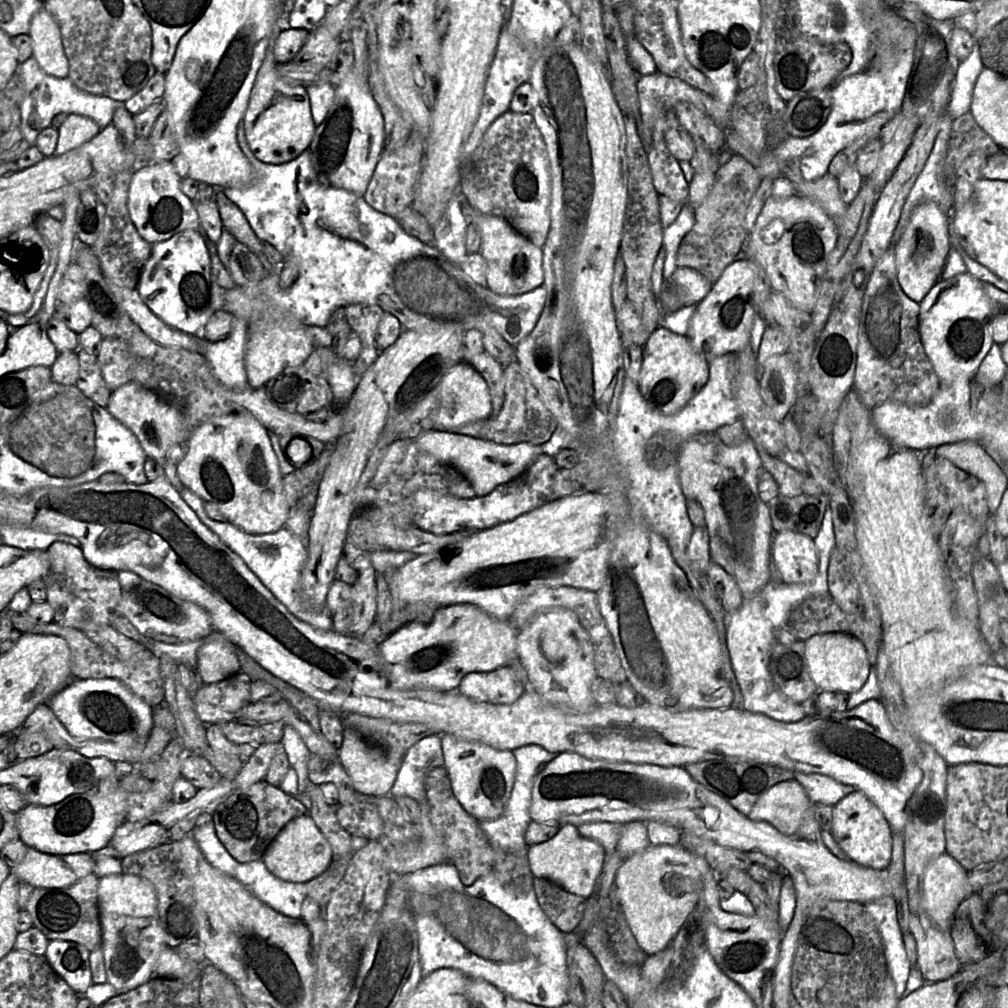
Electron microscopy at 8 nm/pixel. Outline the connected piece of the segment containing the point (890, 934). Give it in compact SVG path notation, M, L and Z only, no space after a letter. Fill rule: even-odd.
M892 895L863 904L874 919L880 932L888 974L894 981L896 994L902 998L912 970L898 922L897 902Z

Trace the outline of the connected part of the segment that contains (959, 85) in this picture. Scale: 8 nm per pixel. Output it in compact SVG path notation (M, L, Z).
M975 41L970 54L955 73L947 106L947 113L956 118L970 111L974 83L983 69L979 46Z

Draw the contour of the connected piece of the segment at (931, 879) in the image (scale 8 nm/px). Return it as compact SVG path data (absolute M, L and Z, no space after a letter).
M947 852L935 858L926 868L923 876L923 893L920 909L941 930L950 932L954 914L959 905L971 894L968 882L968 870Z

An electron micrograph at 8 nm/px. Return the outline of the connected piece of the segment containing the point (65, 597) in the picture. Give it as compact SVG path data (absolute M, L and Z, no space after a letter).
M54 542L46 551L50 568L43 581L47 587L46 601L54 610L53 621L81 631L88 624L111 624L122 596L118 571L93 566L86 560L80 547L65 542Z

